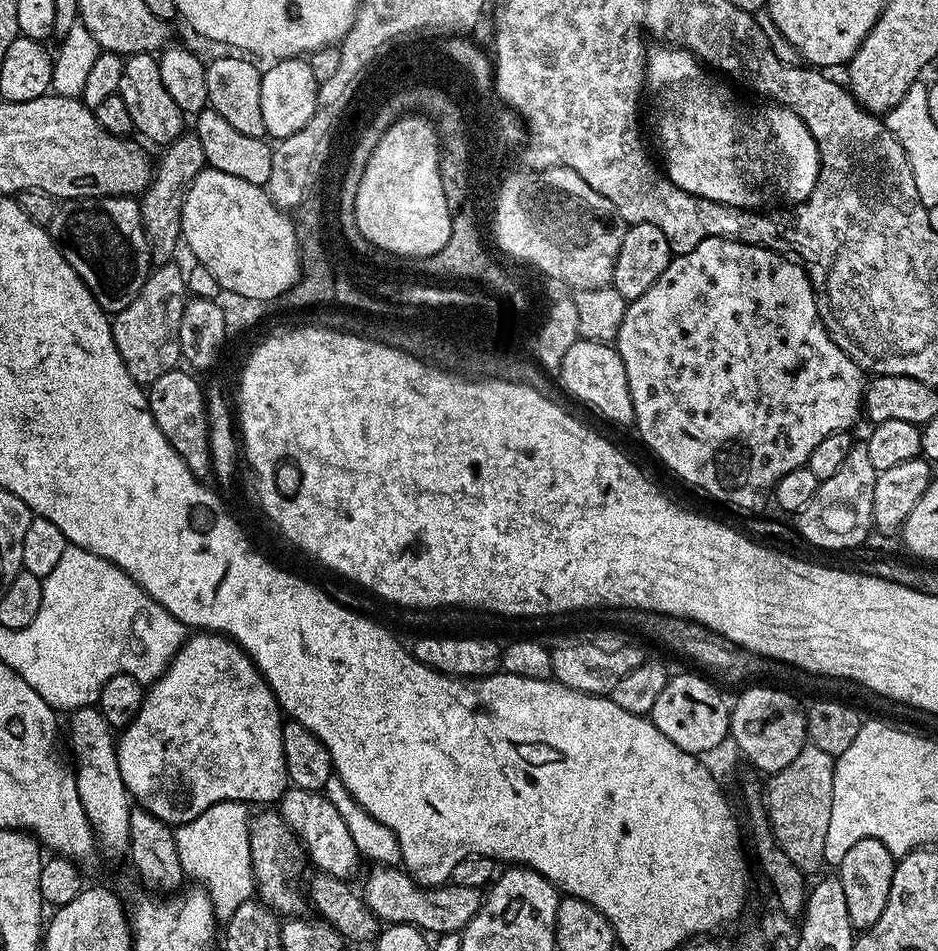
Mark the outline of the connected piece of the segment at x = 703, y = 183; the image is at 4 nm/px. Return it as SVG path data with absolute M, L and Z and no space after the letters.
M656 46L646 56L646 88L656 95L660 107L660 148L664 151L662 168L668 180L692 196L713 200L735 208L755 209L764 196L777 196L780 200L799 202L808 199L820 173L818 146L810 130L789 108L768 102L756 112L760 124L740 124L740 104L727 88L697 57L684 48Z

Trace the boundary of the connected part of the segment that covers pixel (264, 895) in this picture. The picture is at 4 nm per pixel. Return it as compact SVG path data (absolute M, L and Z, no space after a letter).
M260 810L248 821L250 836L250 858L252 859L252 873L256 879L255 895L260 903L284 918L296 918L306 908L306 892L302 887L306 853L303 844L292 831L292 827L282 819L279 811Z

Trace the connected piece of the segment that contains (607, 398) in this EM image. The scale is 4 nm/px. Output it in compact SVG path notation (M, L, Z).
M578 338L562 358L558 369L564 388L584 404L593 404L602 415L616 424L631 425L635 421L634 402L630 398L630 382L626 382L626 366L611 343Z

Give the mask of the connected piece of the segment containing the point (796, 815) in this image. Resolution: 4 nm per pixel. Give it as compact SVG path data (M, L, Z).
M805 745L798 758L766 784L766 807L777 845L801 872L811 874L823 865L824 842L829 827L834 788L835 757L812 745Z

